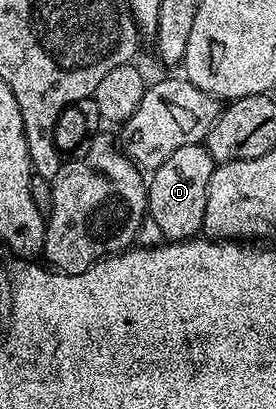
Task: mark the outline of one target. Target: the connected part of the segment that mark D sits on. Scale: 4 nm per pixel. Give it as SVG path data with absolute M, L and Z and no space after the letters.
M206 144L177 147L161 167L157 167L149 177L147 185L146 216L161 227L161 235L167 241L190 241L203 233L205 203L209 195L209 179L217 162L212 159Z

